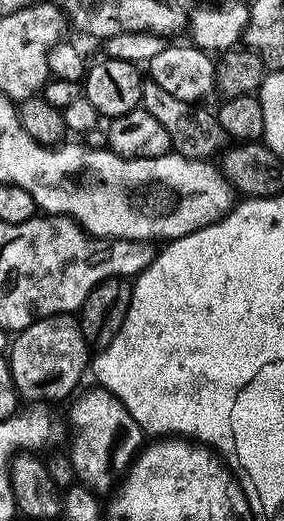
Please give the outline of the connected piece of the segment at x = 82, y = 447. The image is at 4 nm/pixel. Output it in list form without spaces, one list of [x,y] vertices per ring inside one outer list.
[[[101,387],[93,388],[87,393],[79,392],[73,398],[68,454],[75,468],[77,484],[86,486],[95,495],[103,495],[106,492],[109,494],[119,484],[120,478],[133,464],[143,448],[144,434],[114,393]]]

